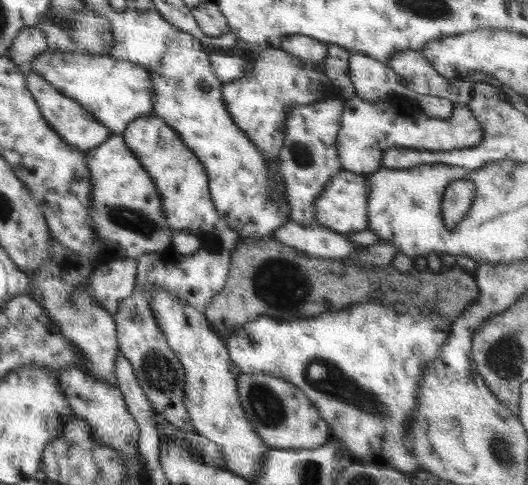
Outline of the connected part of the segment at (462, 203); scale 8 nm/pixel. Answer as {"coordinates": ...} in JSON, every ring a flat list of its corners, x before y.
{"coordinates":[[472,180,452,181,446,187,442,200,442,216,444,225,454,229,470,211,474,201,474,182]]}

